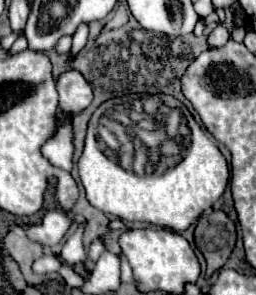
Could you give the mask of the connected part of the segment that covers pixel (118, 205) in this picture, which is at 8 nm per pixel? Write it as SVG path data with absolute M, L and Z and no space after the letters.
M109 99L101 104L90 118L85 138L83 154L79 158L79 176L85 186L85 194L91 206L105 214L113 214L123 222L141 222L149 226L169 228L173 232L187 230L205 210L213 206L225 192L229 180L227 160L207 136L205 130L193 120L191 113L183 107L182 115L187 119L190 130L190 148L187 148L187 158L183 158L175 168L165 170L163 174L145 174L137 176L135 172L127 172L117 162L109 160L99 148L97 133L100 118L120 103L120 99Z

